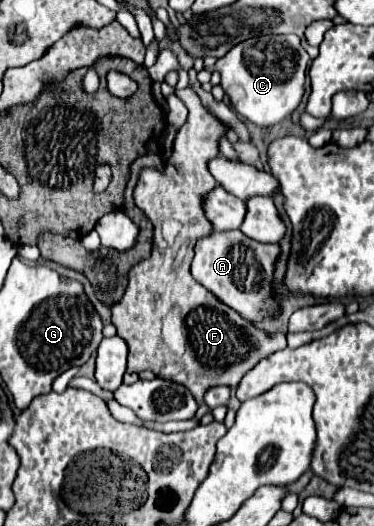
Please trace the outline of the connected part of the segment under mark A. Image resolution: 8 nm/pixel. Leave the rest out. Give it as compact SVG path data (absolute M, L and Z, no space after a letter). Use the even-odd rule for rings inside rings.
M241 230L213 232L209 238L201 238L197 242L191 274L207 290L217 294L217 298L221 298L221 302L225 302L229 308L253 322L263 322L281 312L281 302L273 288L273 274L279 254L279 244L253 242L251 238L245 238Z

